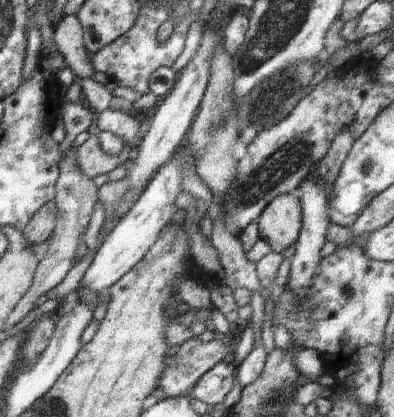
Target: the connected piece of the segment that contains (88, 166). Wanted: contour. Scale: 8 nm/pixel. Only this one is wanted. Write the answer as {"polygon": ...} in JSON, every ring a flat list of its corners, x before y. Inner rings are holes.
{"polygon":[[90,135,89,139,77,148,75,155,77,167,89,177,95,179,96,176,109,174,118,167,119,155,107,155,95,135]]}

